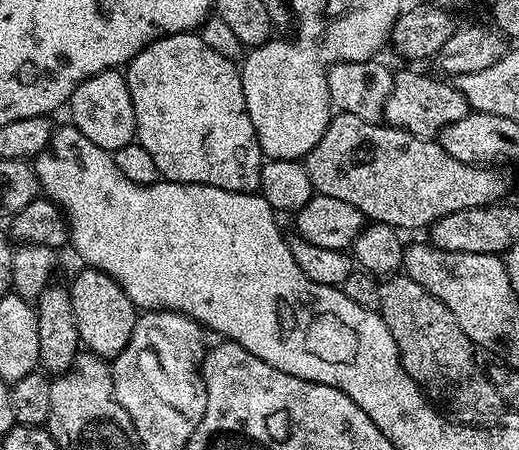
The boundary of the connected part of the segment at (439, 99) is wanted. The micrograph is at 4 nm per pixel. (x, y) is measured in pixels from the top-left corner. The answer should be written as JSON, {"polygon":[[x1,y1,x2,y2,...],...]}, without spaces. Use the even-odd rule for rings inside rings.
{"polygon":[[397,70,392,76,390,97,386,97,383,122,399,131,409,131,422,139,431,139,439,136,440,131,446,129,446,125,462,121,462,117,470,113,466,97,462,97,460,90,451,82,440,79,423,75,420,71]]}

